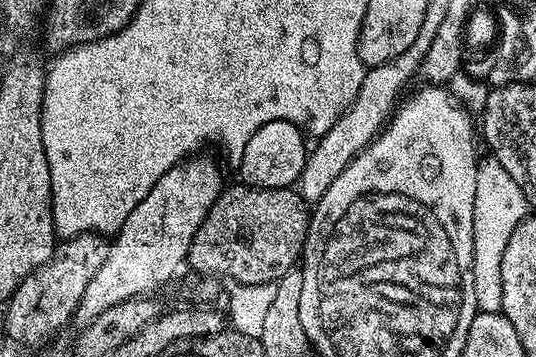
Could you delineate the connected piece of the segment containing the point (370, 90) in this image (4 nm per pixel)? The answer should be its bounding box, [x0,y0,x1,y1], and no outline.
[297,32,430,204]

